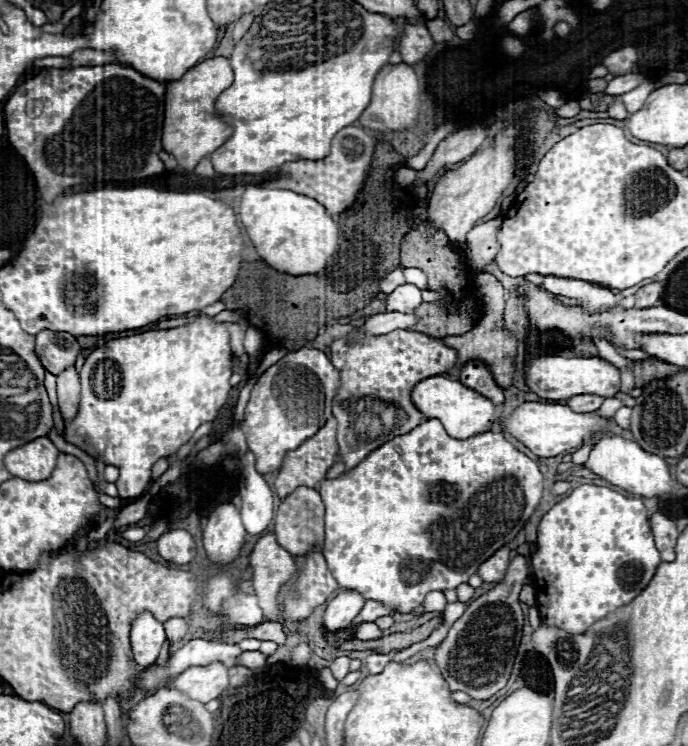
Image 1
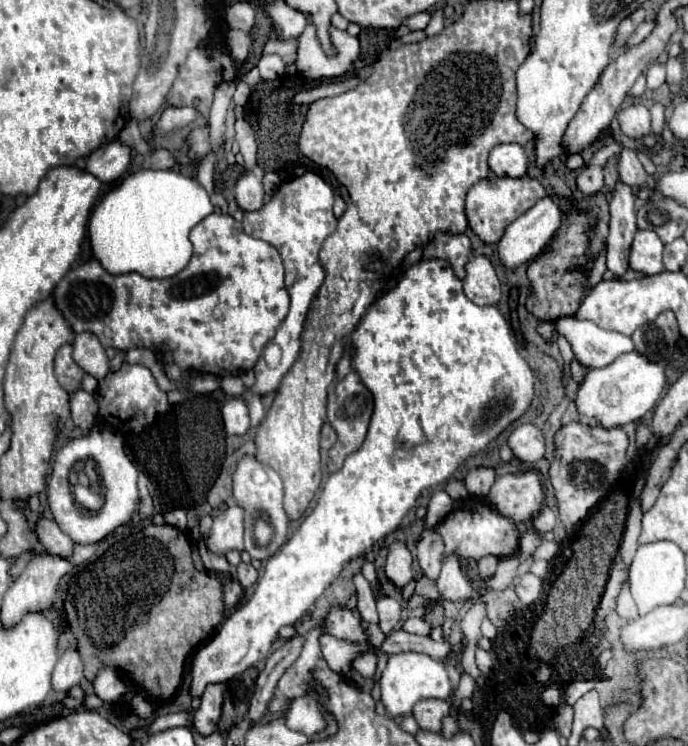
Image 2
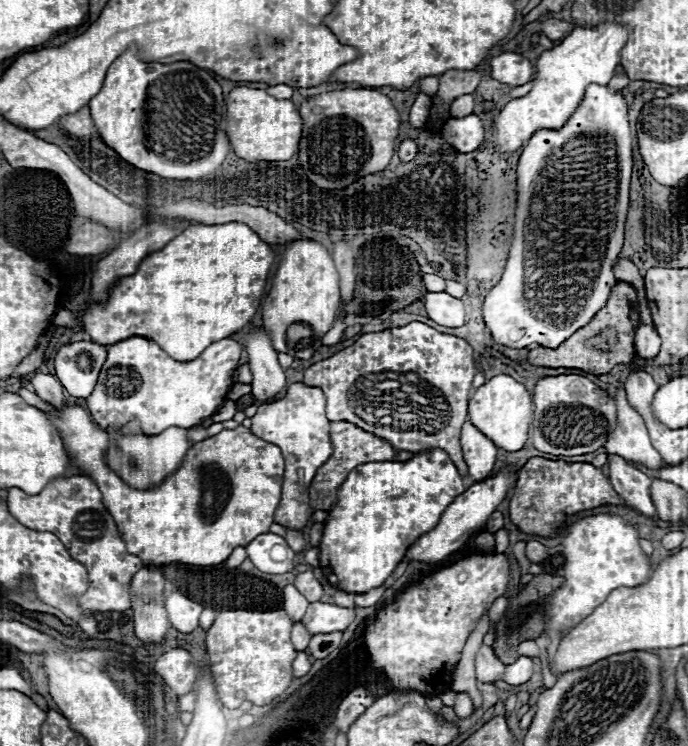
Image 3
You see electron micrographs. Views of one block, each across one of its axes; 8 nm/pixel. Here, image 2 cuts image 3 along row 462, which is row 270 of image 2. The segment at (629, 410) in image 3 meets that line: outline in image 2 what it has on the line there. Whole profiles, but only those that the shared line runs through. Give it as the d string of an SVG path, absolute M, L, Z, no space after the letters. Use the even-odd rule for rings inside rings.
M638 230L630 252L630 268L640 270L648 276L662 272L662 248L664 244L656 232Z

